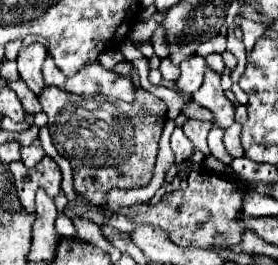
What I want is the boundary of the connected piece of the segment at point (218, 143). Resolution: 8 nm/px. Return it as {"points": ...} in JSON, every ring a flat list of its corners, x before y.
{"points":[[215,125,215,127,211,129,211,133,209,133,209,149,211,149,211,155,213,155,215,159,219,159,221,163,229,165,229,163,233,161,233,157,225,151,221,137,223,137,223,129]]}

